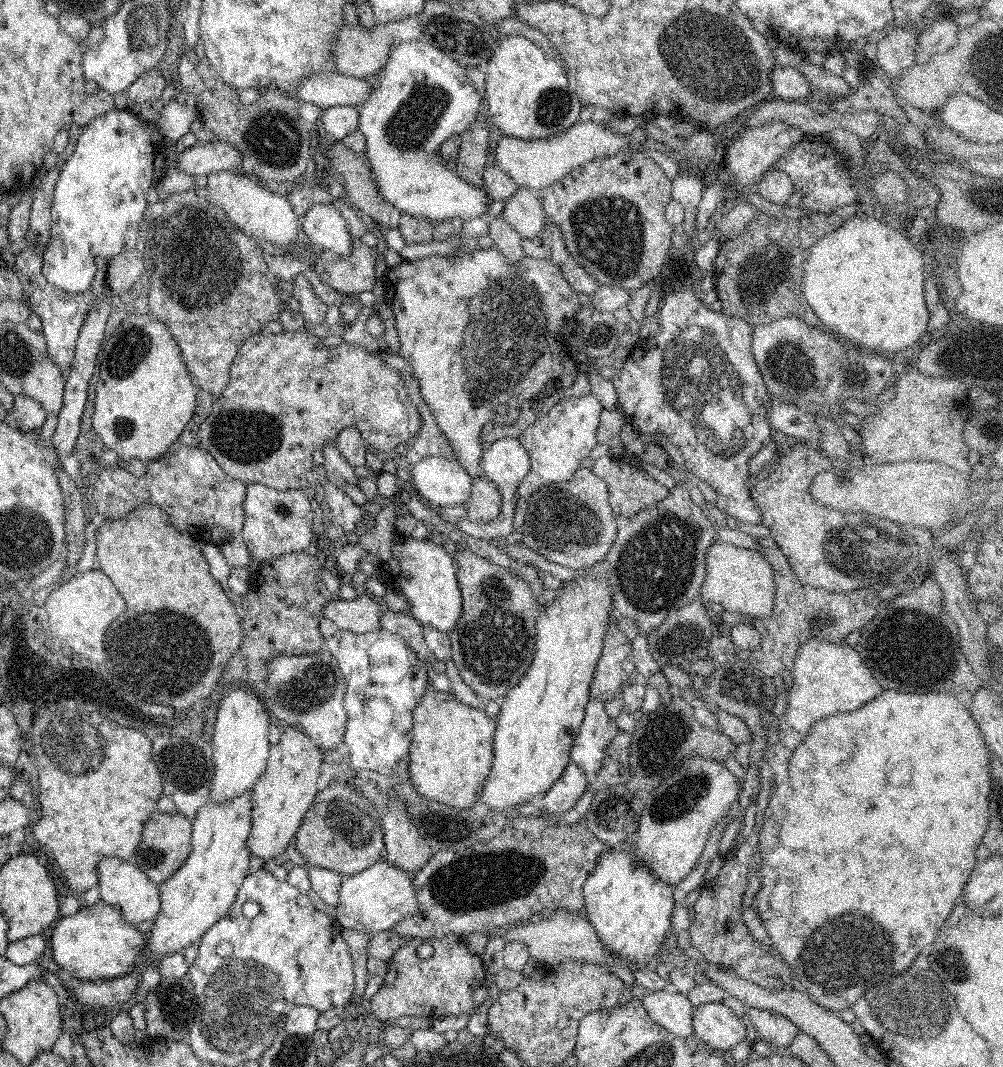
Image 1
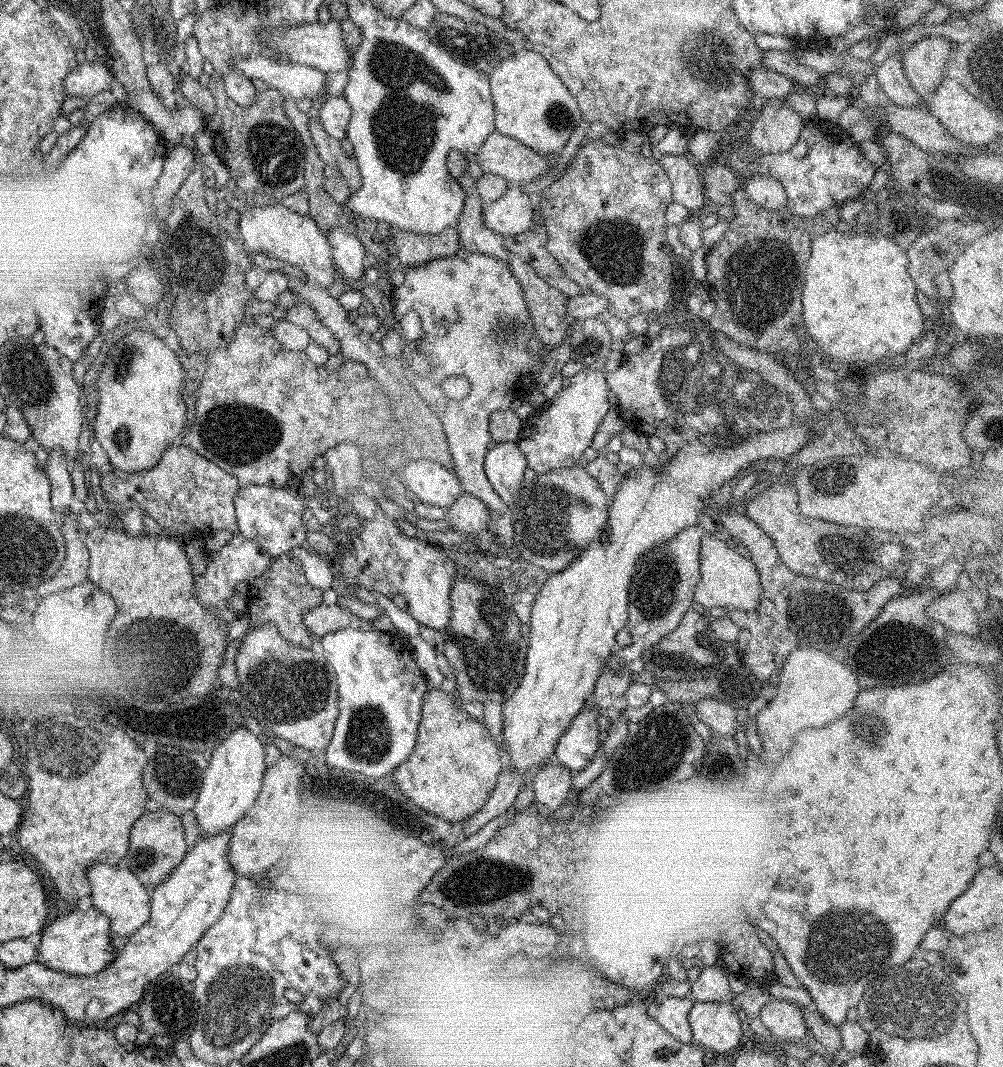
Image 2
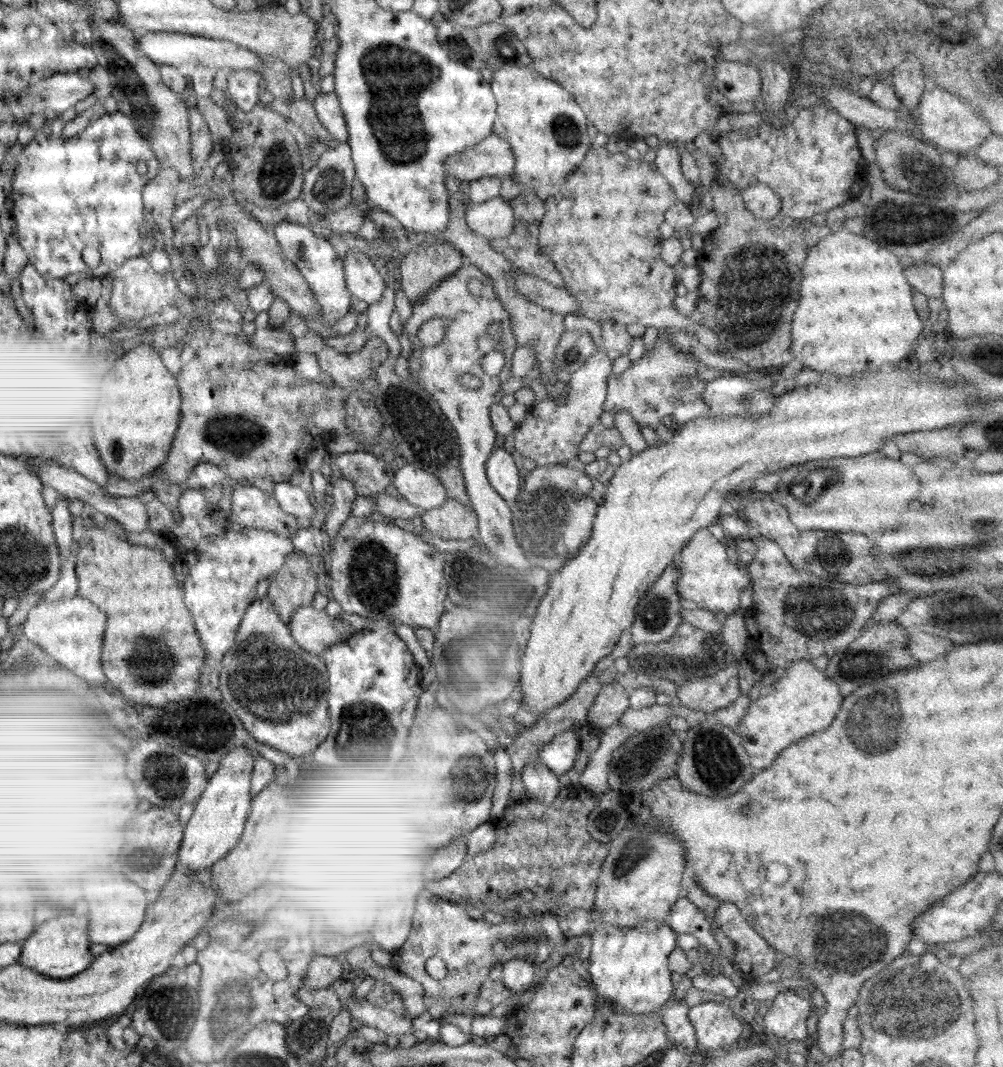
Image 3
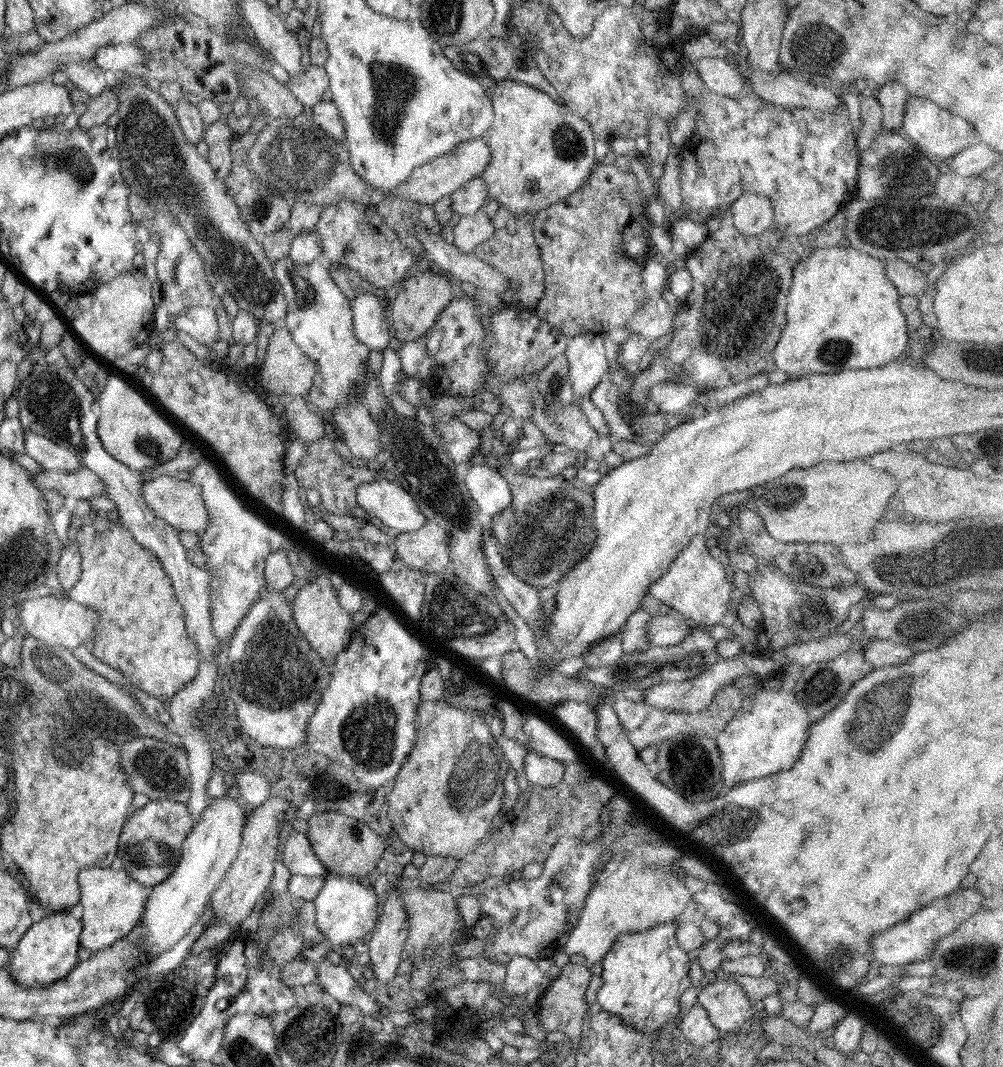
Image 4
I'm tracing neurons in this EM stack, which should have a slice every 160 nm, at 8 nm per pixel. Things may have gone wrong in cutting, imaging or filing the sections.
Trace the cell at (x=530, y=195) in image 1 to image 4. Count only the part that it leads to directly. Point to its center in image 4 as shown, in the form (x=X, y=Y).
(x=474, y=230)

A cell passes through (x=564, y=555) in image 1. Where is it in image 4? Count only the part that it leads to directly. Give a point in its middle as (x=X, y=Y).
(x=547, y=530)

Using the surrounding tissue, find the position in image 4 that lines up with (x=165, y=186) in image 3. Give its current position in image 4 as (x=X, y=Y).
(x=157, y=195)

